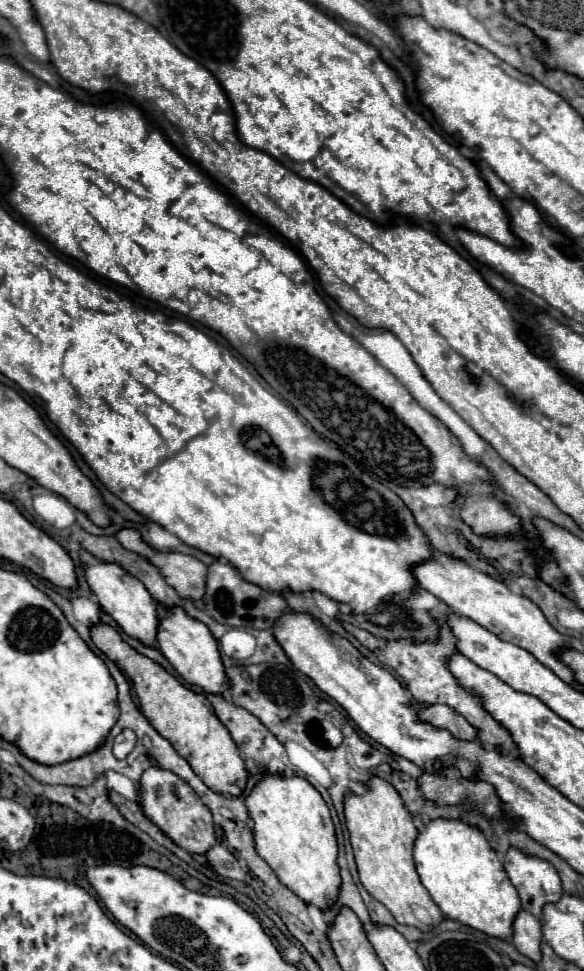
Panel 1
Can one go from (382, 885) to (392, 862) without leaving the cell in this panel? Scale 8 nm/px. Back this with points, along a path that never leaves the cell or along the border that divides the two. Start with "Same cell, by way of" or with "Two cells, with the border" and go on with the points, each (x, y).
Same cell, by way of (382, 873)

